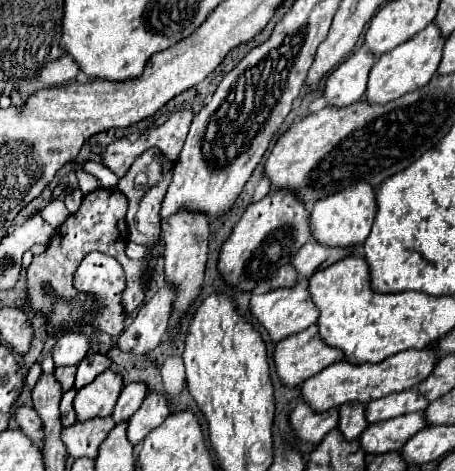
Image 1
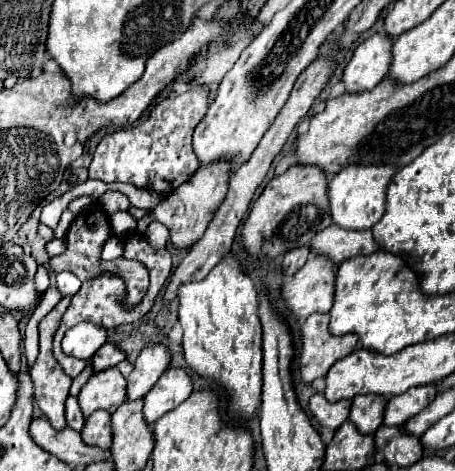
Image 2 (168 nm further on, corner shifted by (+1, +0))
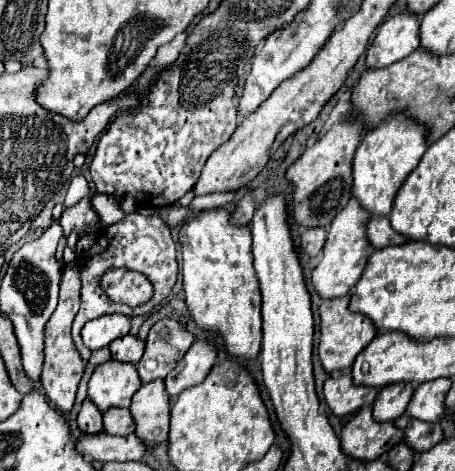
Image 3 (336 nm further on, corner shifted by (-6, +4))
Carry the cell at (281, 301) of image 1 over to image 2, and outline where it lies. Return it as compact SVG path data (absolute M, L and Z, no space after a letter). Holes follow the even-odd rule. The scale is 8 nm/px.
M311 255L303 269L299 269L283 287L283 299L297 317L311 313L329 313L333 307L333 283L337 265L329 263L325 255Z

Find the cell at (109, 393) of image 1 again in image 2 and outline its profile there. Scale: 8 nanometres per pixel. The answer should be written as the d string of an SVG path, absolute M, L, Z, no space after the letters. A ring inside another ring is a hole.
M117 367L105 369L89 377L89 383L79 393L79 405L85 417L89 417L97 409L105 409L115 413L115 409L125 401L127 381Z

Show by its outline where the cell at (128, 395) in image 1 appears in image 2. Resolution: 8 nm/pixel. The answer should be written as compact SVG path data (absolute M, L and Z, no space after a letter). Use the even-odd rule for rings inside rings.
M149 343L141 349L135 369L127 377L127 399L141 399L169 367L171 353L163 343Z

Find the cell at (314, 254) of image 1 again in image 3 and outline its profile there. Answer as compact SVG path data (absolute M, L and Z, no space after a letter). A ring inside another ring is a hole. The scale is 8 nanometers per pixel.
M372 217L366 223L366 239L372 249L384 249L388 245L402 245L406 239L392 231L388 217Z

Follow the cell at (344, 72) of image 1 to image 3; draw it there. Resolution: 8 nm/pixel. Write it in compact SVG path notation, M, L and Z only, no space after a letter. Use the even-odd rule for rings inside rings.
M400 13L386 19L366 51L366 67L382 69L388 67L412 51L418 49L418 17L410 13Z

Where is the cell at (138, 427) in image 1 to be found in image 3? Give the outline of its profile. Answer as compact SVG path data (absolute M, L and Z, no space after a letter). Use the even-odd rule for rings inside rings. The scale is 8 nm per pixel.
M208 341L194 343L188 349L188 353L180 359L180 363L164 379L170 401L174 401L180 395L180 391L196 387L196 383L204 381L214 361L216 361L216 349L212 343Z

